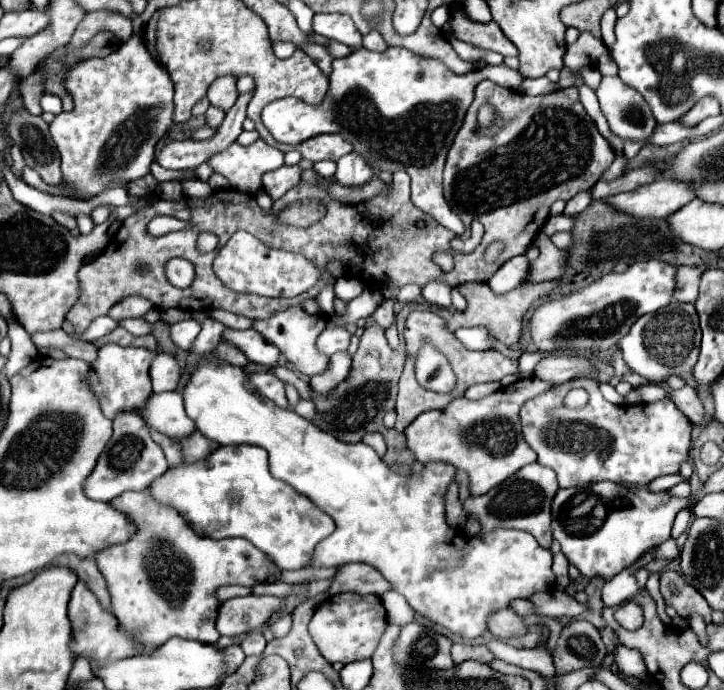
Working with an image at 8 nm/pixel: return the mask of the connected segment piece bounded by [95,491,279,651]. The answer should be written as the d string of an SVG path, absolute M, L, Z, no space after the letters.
M127 491L115 497L111 505L123 511L137 529L127 543L97 551L95 561L107 579L115 617L127 631L137 635L145 651L161 647L171 637L217 643L221 635L215 627L219 611L215 591L227 585L225 581L265 583L279 571L247 539L215 541L199 537L175 509L159 505L145 491Z

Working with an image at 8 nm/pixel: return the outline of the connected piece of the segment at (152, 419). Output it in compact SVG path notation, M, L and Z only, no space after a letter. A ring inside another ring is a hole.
M177 391L153 393L141 415L151 429L167 437L185 437L195 431L195 423L185 415L183 397Z

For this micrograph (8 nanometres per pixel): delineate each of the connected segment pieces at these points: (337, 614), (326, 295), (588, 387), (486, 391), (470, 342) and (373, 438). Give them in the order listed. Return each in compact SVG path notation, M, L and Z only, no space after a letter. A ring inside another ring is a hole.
M339 593L323 601L308 624L308 631L319 647L321 655L329 663L351 663L357 659L369 659L377 649L381 635L385 631L385 607L377 595L359 593Z
M327 283L327 287L319 293L319 297L317 297L317 305L319 305L319 309L321 311L325 311L325 315L333 315L335 313L335 309L333 309L333 299L335 299L335 295L333 295L333 285L331 283Z
M581 377L555 385L543 395L527 401L521 407L519 415L527 445L537 453L537 461L541 465L551 467L557 473L559 487L585 487L597 481L611 481L619 485L647 485L661 475L679 473L681 465L687 461L691 451L691 423L675 407L675 403L671 403L669 397L653 403L613 405L603 399L597 379ZM575 387L583 387L589 393L589 401L581 409L569 409L563 403L565 395Z
M477 383L477 385L473 385L473 387L469 387L467 391L465 391L465 397L467 399L483 399L483 397L487 397L487 395L491 395L491 393L495 393L495 389L499 389L501 385L499 383Z
M473 327L473 329L459 329L455 331L455 337L465 343L465 347L470 350L489 350L487 339L491 337L487 329L483 327Z
M371 433L371 435L365 435L363 441L365 441L369 447L373 447L375 453L379 453L381 457L385 455L385 439L383 439L383 435L379 435L379 433Z

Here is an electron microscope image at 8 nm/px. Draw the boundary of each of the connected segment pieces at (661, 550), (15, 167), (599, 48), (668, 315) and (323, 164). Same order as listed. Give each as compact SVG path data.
M667 539L665 543L661 543L661 545L657 547L655 559L669 559L669 561L673 561L673 559L677 559L677 557L679 557L679 549L677 549L677 545L675 545L675 539Z
M13 145L13 147L11 147L11 171L13 171L15 175L19 175L19 173L23 171L23 167L25 167L25 159L23 159L23 155L21 155L21 149L19 149L17 145Z
M581 33L581 37L567 47L565 63L573 73L577 73L583 65L595 65L605 49L607 47L601 39L595 39L591 33Z
M675 303L675 307L663 307L655 313L643 315L621 339L625 363L645 377L649 383L665 383L667 377L691 377L697 363L701 343L701 329L695 307L689 303Z
M319 161L313 165L313 171L321 177L331 177L331 175L335 175L335 167L337 167L335 161Z

